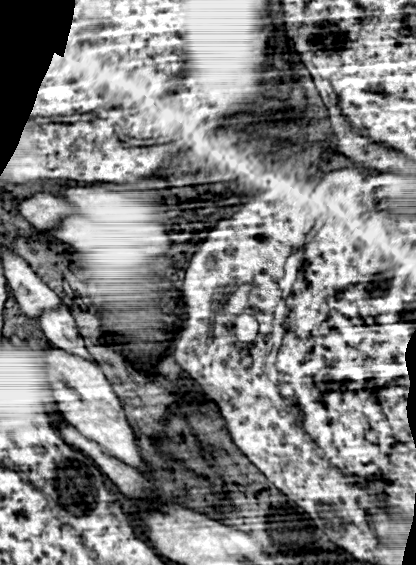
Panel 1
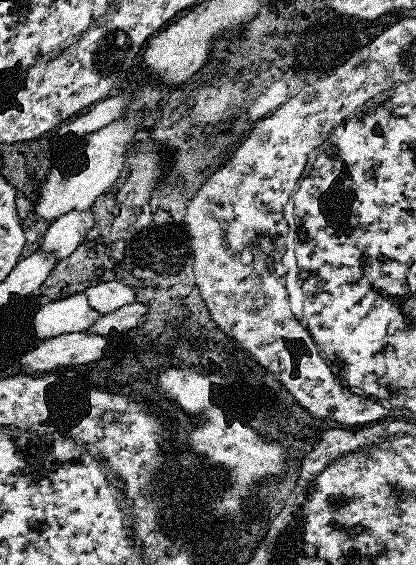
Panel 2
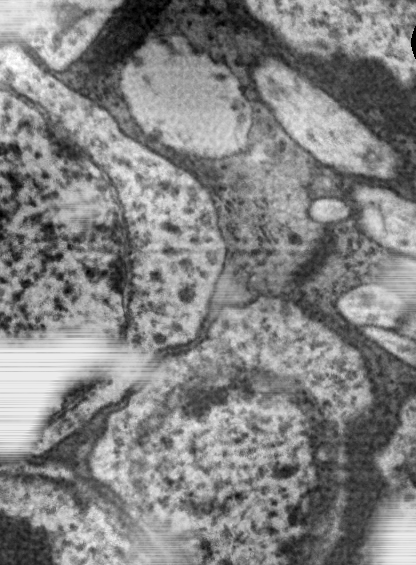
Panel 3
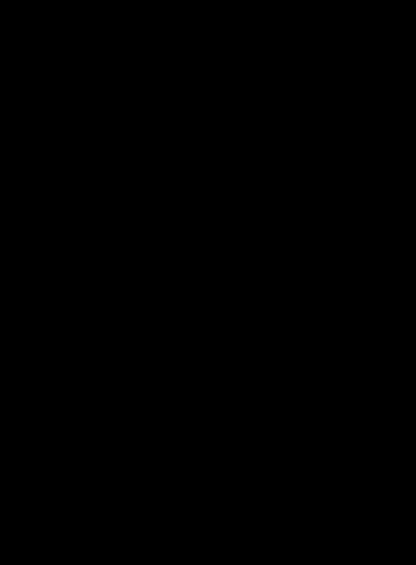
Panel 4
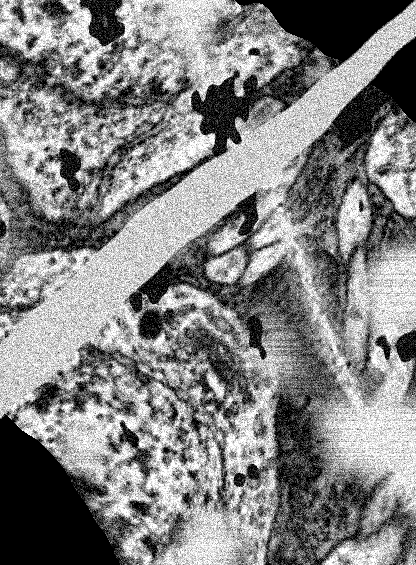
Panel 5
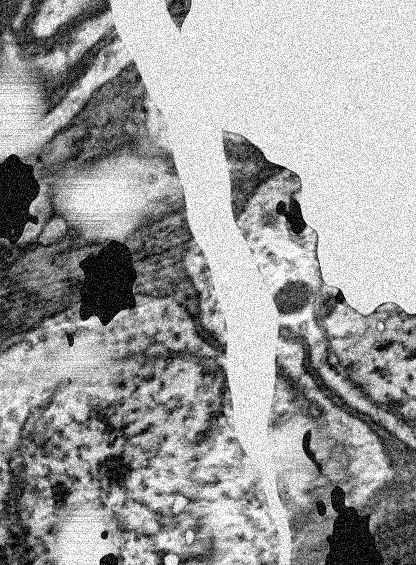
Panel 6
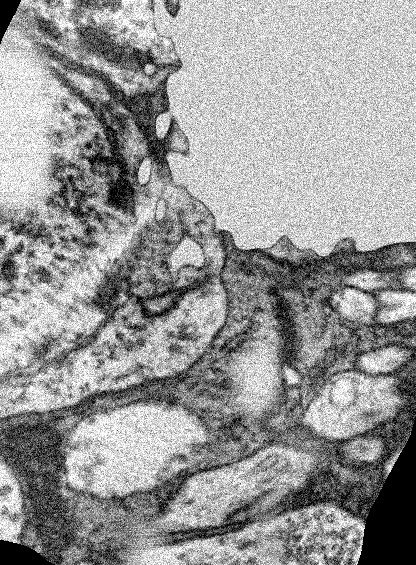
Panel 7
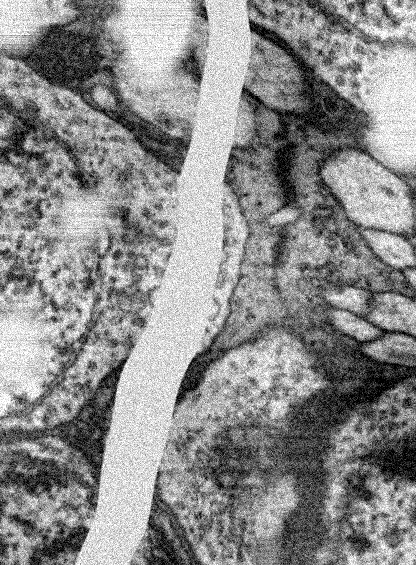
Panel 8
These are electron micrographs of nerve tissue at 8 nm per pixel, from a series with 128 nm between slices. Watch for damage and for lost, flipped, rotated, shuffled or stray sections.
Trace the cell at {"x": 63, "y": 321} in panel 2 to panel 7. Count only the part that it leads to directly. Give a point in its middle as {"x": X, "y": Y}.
{"x": 395, "y": 304}

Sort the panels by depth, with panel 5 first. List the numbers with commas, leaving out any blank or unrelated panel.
5, 1, 2, 8, 7, 3, 6

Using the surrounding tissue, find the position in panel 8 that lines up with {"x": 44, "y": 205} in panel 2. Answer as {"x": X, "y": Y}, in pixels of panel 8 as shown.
{"x": 383, "y": 196}

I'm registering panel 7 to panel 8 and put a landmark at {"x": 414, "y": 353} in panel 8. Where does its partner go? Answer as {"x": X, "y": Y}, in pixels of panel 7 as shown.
{"x": 402, "y": 276}

